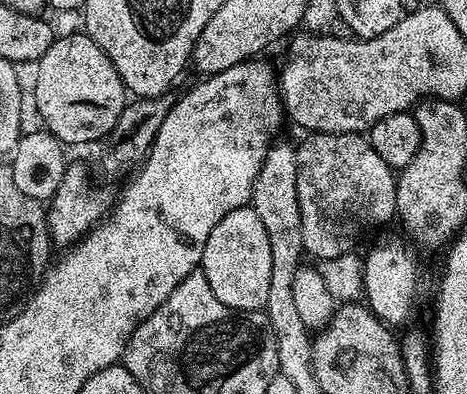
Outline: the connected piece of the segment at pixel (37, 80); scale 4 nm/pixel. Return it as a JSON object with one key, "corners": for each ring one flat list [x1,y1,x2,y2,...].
{"corners":[[85,32,55,36,52,47,36,62,38,74,34,77,34,101,45,128,63,146,86,145,89,141,105,138,114,129,120,111,124,111,128,90,122,76,112,67,108,55,100,51]]}

